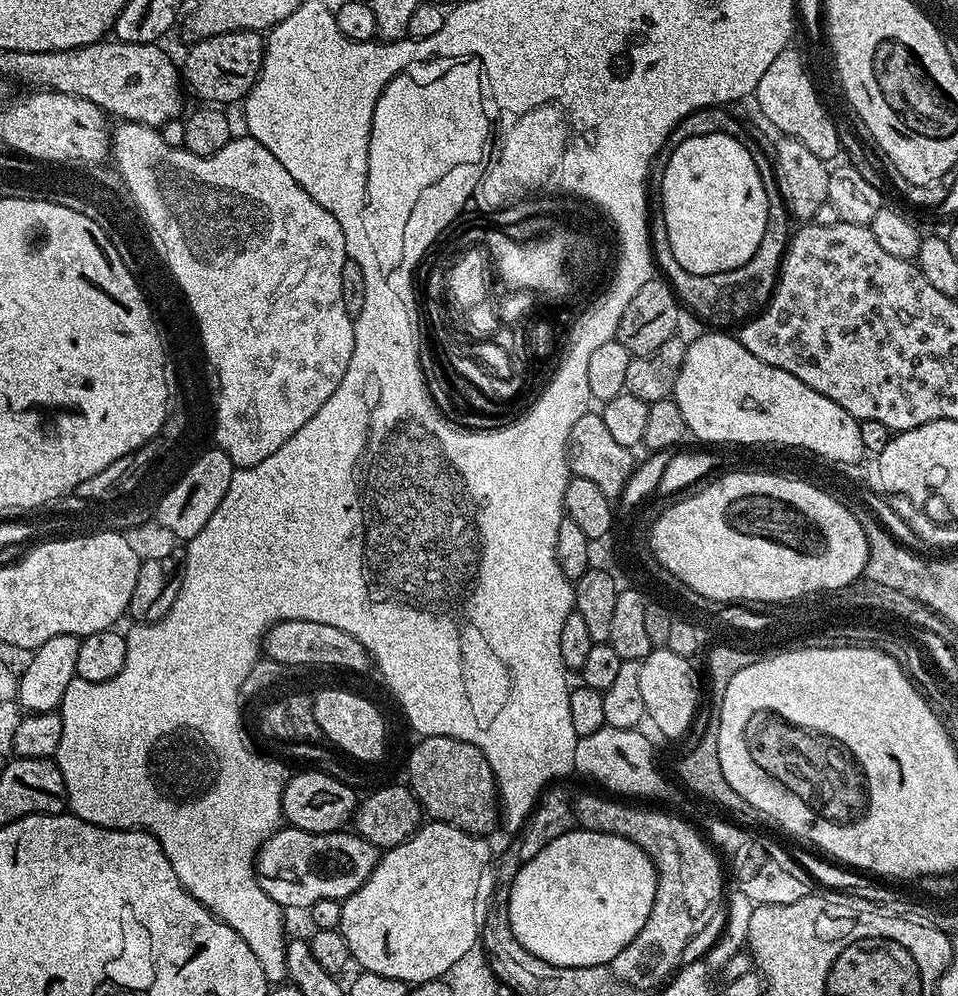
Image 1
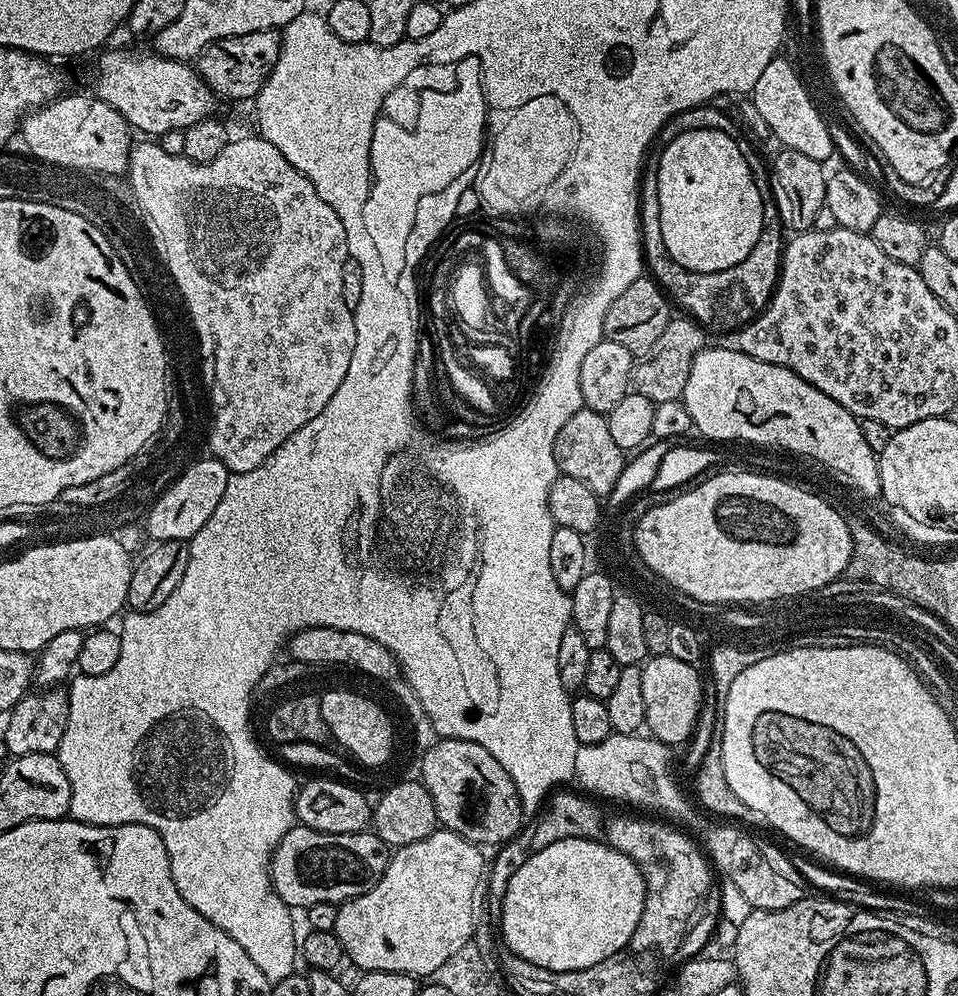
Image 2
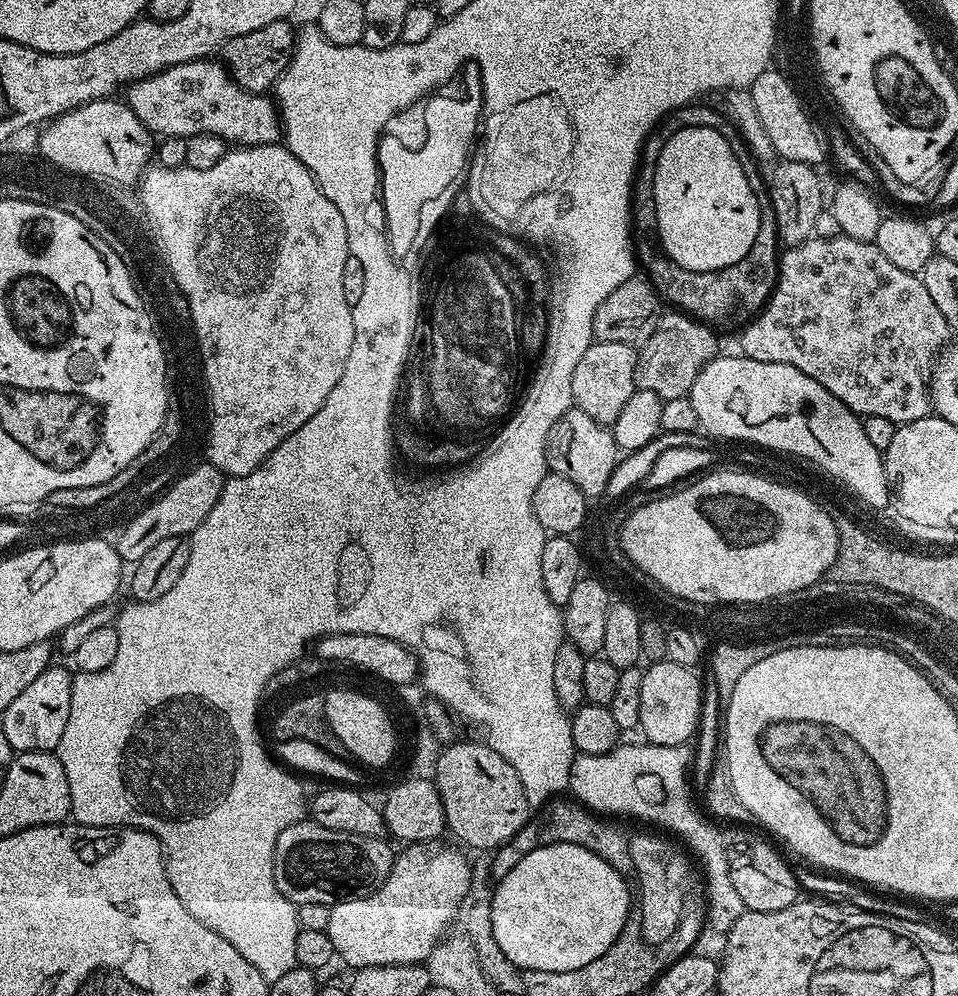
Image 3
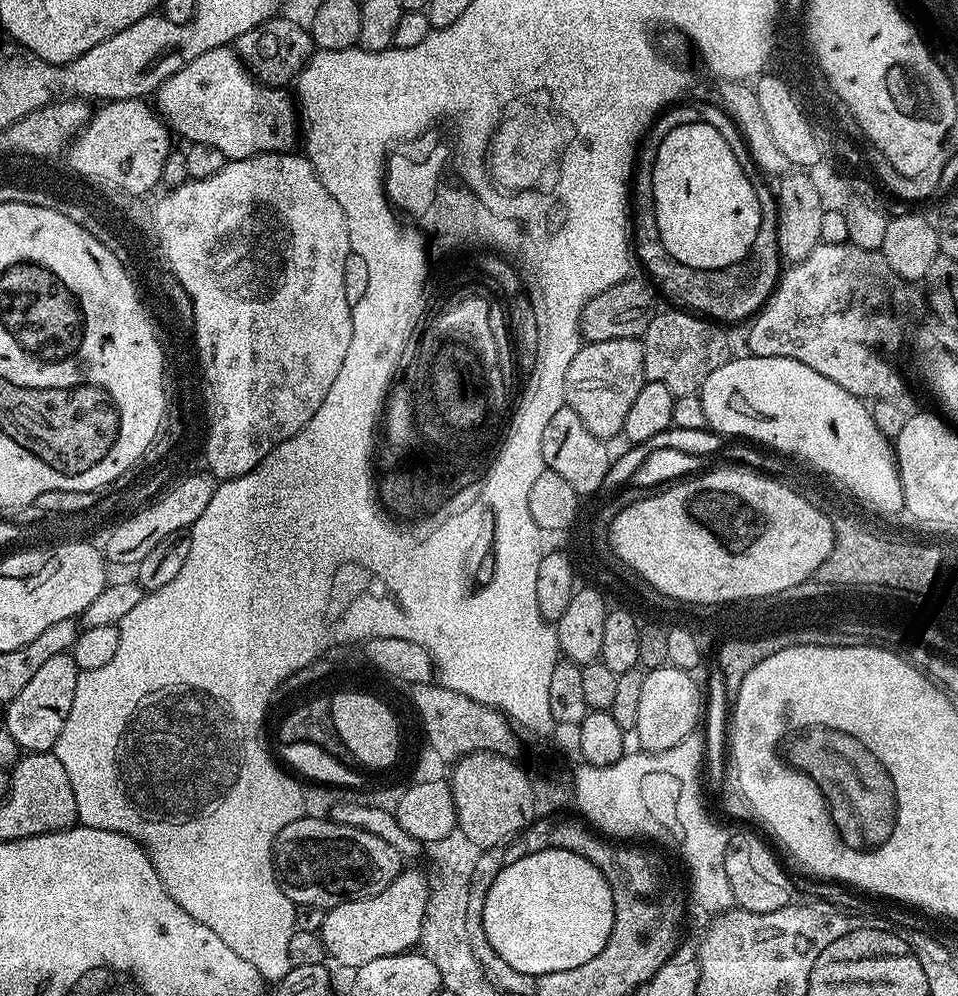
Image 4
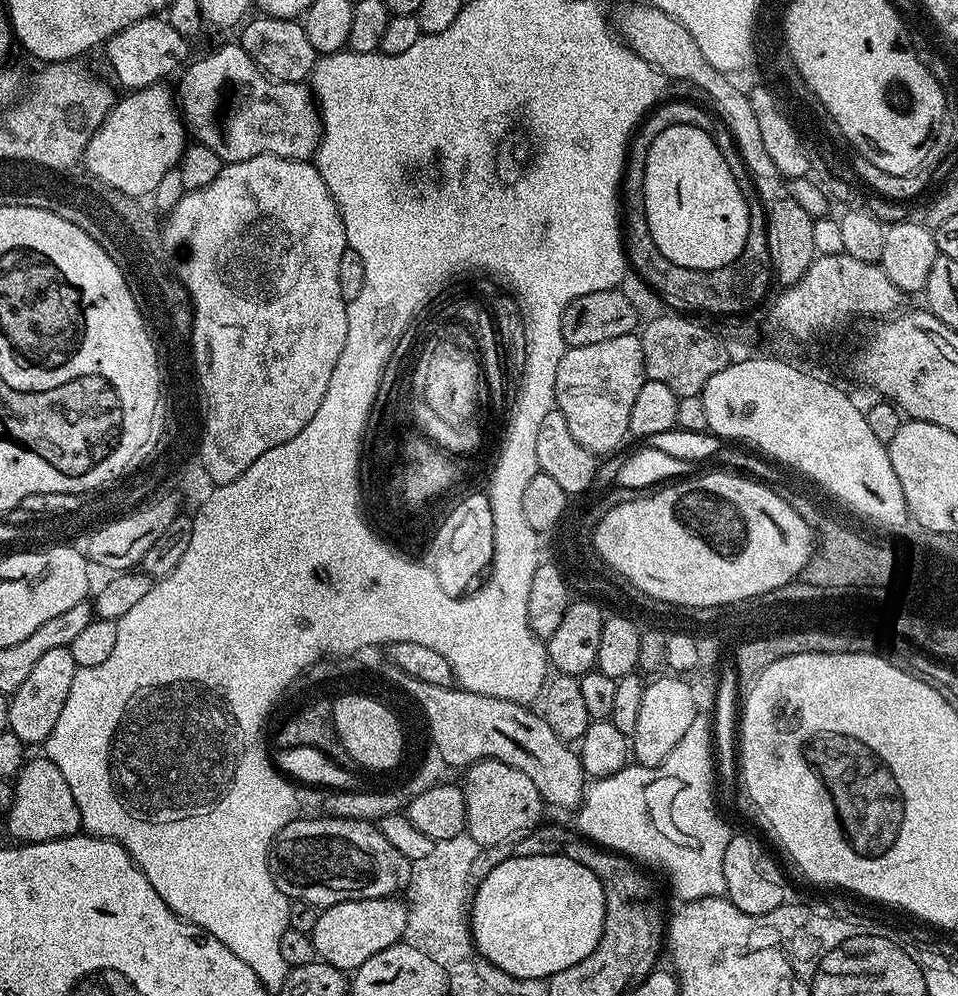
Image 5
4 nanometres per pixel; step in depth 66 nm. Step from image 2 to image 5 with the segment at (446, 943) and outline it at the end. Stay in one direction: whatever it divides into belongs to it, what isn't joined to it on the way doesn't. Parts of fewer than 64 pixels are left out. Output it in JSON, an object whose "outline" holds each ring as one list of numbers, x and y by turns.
{"outline":[[383,896,373,900,351,900,350,902,331,904,331,906,321,911,318,922,314,922,314,930,310,933,316,955,323,963,335,968,341,970,358,969,362,966,362,962,366,962,366,958,374,958,374,954,401,943,405,939,407,914,408,910,405,901,391,896]]}

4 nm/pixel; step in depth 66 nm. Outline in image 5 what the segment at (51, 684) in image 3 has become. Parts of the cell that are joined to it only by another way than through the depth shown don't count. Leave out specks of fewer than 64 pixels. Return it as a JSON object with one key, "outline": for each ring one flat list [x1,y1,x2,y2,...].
{"outline":[[68,647,50,650,35,664,34,670,30,670,26,682,11,693,8,727,25,746,43,745,54,730,54,722,58,722,58,714,62,714,62,706,66,706,66,698,70,695,76,669,74,654,70,654]]}

